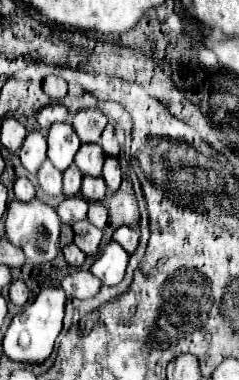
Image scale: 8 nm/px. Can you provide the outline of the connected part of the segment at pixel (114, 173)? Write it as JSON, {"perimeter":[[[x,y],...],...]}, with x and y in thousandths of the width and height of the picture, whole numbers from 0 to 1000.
{"perimeter":[[[439,416],[439,432],[431,432],[431,474],[456,495],[456,505],[481,505],[506,484],[506,442],[498,442],[498,421],[490,416]]]}

